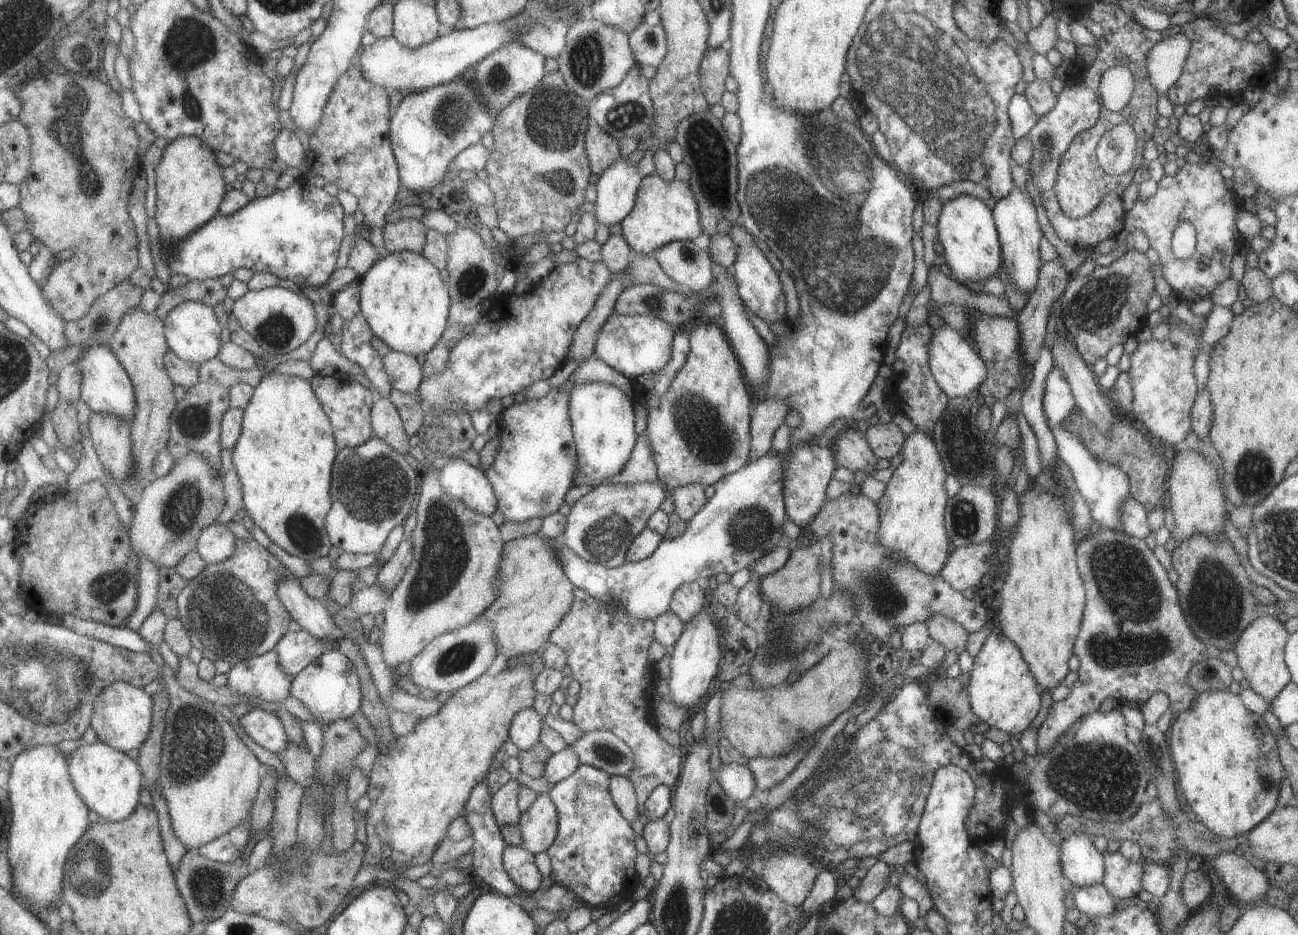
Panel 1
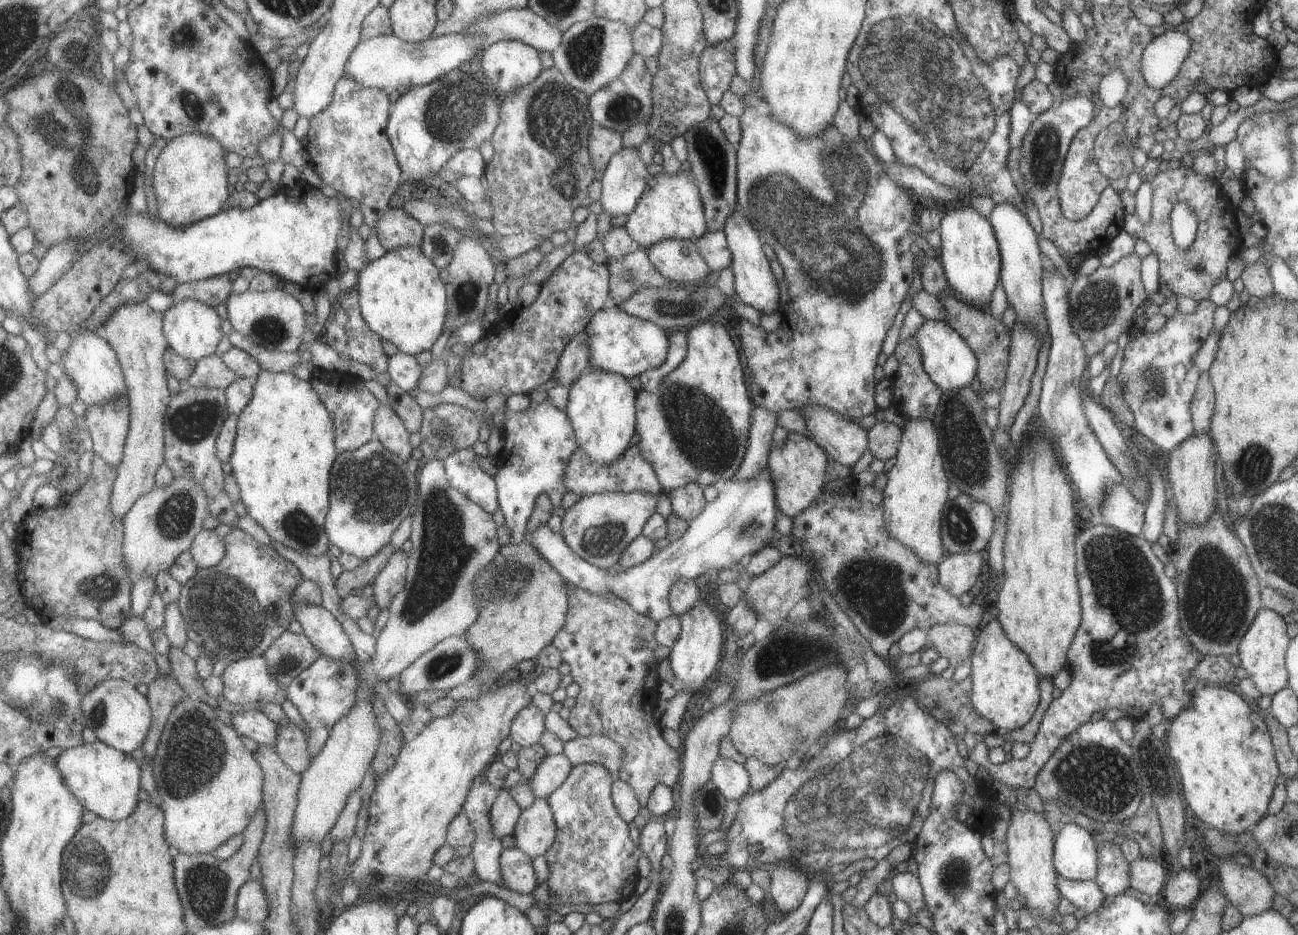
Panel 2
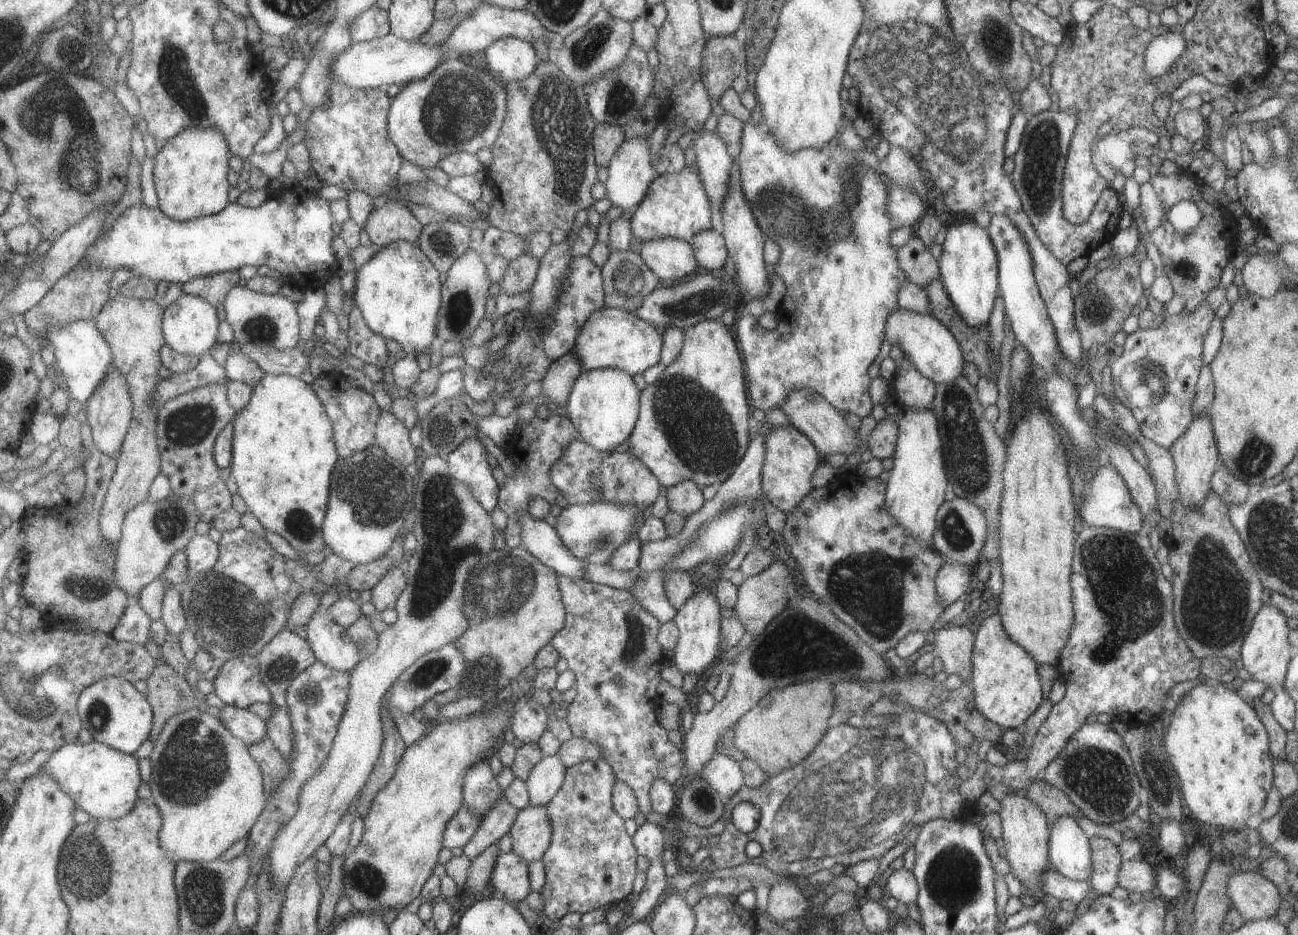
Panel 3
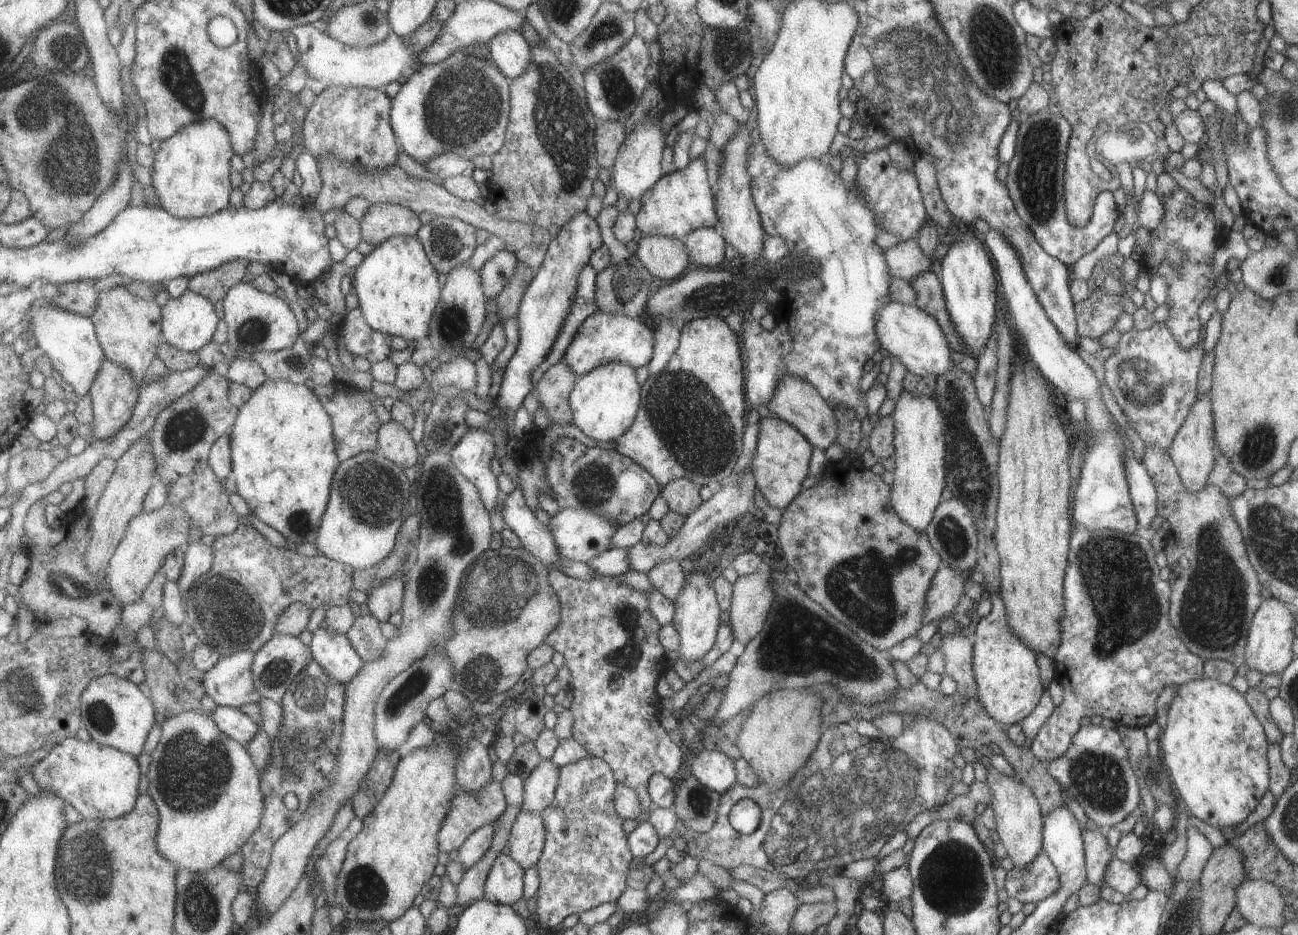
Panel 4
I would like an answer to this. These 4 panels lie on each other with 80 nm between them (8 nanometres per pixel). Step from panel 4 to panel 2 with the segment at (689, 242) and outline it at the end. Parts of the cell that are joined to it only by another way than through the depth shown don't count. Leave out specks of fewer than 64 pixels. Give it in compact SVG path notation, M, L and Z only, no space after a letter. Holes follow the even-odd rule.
M705 231L694 240L697 250L709 270L720 271L730 266L731 253L727 248L725 235L721 231Z

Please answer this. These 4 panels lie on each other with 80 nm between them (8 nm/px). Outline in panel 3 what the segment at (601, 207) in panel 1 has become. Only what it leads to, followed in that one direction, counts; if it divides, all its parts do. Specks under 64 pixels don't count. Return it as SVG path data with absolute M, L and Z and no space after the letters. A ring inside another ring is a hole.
M634 136L624 140L606 166L608 177L605 181L605 198L624 212L632 211L646 194L648 184L657 176L655 165L655 161L651 160L647 137Z

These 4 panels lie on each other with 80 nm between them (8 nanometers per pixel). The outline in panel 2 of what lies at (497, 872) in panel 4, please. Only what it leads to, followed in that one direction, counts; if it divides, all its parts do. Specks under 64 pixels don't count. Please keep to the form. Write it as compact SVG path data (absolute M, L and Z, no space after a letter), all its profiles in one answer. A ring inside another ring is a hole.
M517 848L503 849L498 858L502 886L529 894L537 886L535 874L531 867L531 859Z

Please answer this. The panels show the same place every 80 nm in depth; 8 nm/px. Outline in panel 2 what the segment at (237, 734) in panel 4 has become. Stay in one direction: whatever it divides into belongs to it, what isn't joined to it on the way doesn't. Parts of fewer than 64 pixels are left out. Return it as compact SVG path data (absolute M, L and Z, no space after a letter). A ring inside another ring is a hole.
M257 709L238 711L231 714L231 721L241 736L252 739L259 746L275 746L279 724L263 711Z

